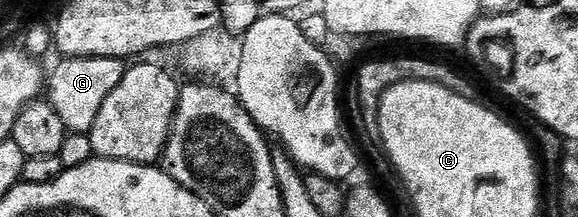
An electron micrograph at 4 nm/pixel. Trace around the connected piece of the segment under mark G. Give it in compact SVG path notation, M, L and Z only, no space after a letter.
M70 58L57 64L50 70L46 82L46 98L51 102L54 112L66 124L69 134L89 134L94 128L94 120L98 120L98 112L102 112L102 104L106 104L106 96L118 88L126 66L119 58Z

